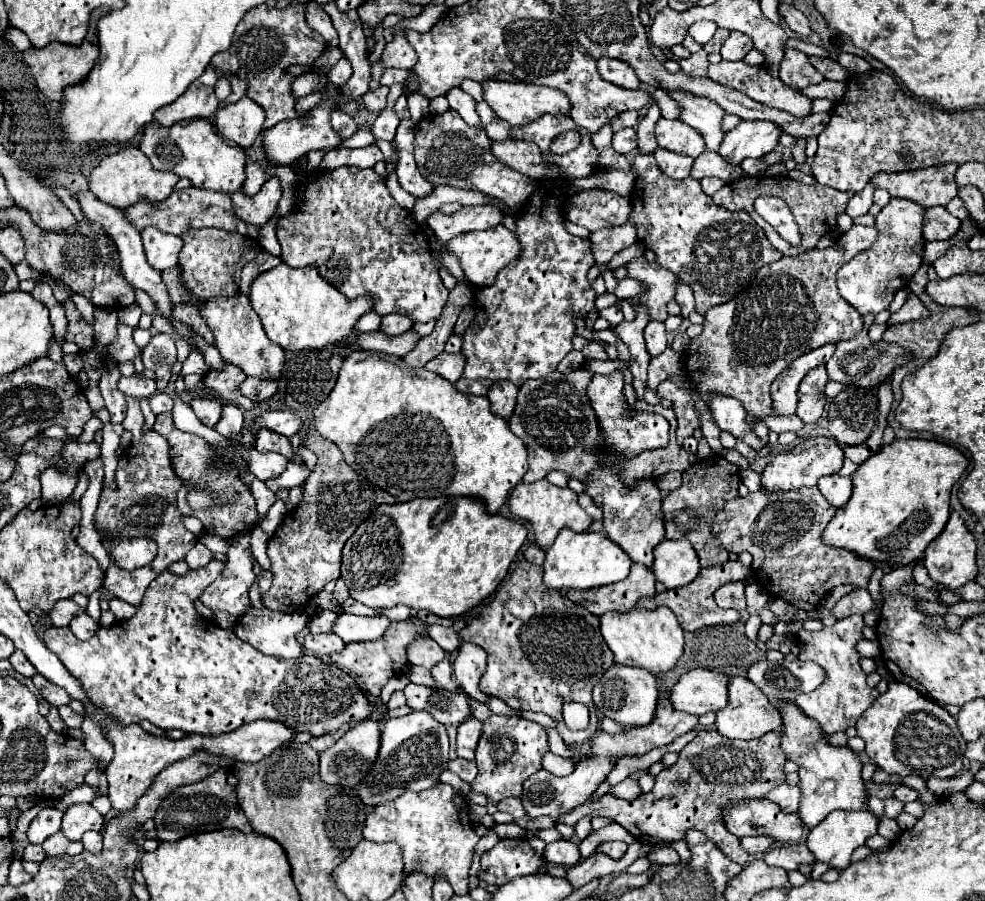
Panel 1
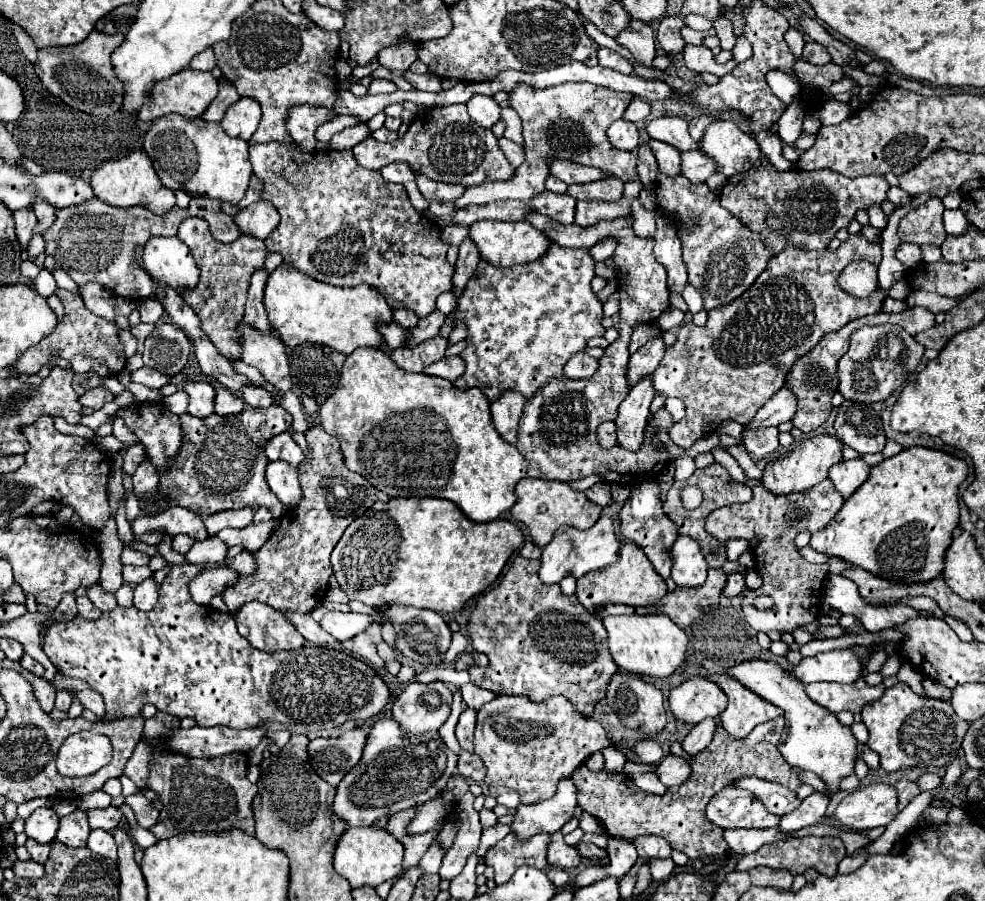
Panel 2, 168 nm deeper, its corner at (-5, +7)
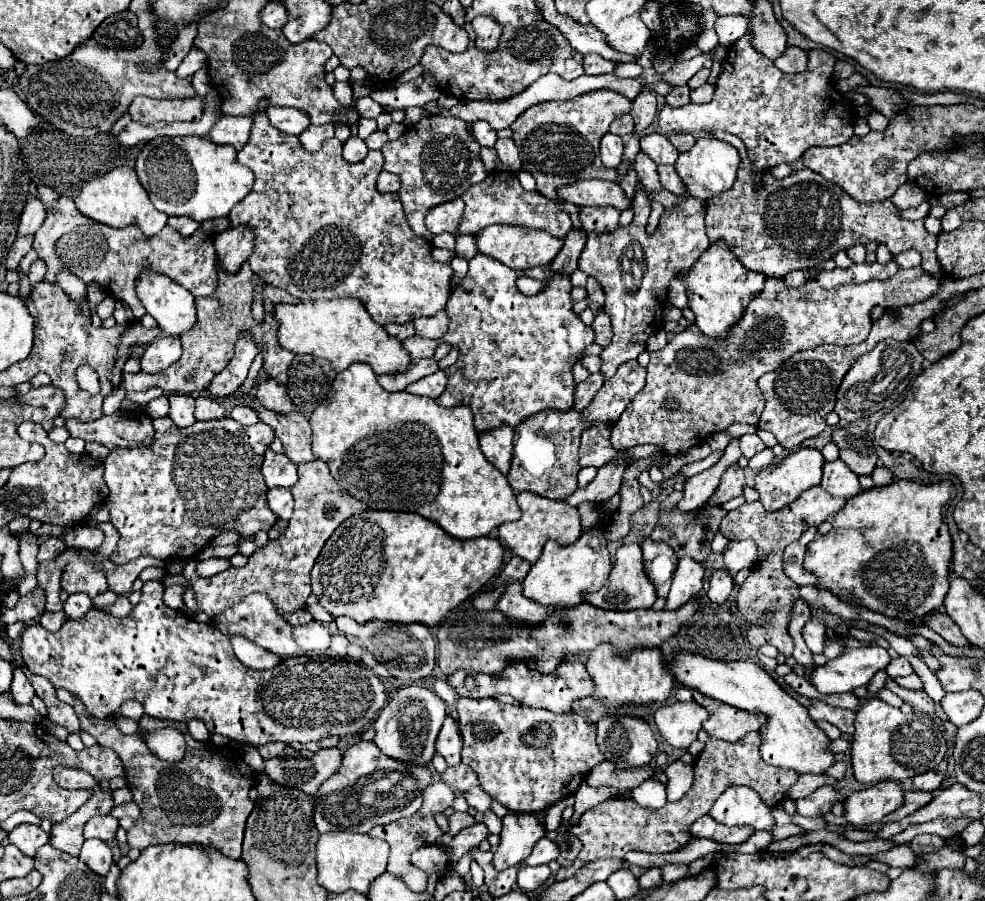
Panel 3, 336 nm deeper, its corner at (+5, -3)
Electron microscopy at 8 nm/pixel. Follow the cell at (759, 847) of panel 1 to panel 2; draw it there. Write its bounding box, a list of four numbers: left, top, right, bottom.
[779,793,829,835]

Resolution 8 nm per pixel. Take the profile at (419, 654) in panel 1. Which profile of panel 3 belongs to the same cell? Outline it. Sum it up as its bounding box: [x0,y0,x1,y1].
[335,617,435,681]

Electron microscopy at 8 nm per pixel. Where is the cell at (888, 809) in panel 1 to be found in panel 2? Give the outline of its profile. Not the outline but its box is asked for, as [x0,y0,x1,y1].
[895,781,921,811]

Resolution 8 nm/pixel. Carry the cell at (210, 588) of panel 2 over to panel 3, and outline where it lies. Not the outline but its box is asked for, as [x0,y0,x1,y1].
[163,585,183,609]

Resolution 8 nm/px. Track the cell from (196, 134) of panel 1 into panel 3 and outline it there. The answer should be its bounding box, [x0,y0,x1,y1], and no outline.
[135,137,253,223]

